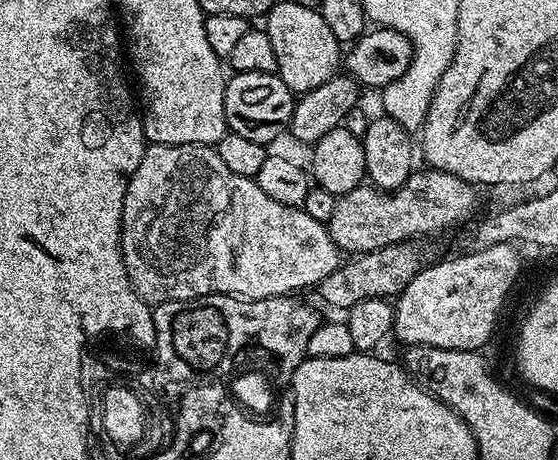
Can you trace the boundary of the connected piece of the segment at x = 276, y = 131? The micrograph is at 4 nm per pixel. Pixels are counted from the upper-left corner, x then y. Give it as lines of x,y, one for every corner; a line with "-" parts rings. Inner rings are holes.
236,72
224,83
224,111
228,129
238,136
246,136
246,140
272,144
283,130
285,133
291,127
296,100
297,95
286,88
277,73

